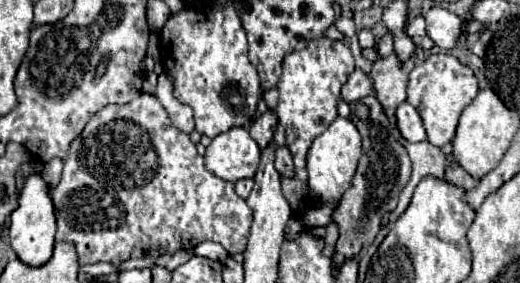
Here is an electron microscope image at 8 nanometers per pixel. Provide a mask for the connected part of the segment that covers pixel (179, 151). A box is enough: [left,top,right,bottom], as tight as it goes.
[53,94,253,264]

